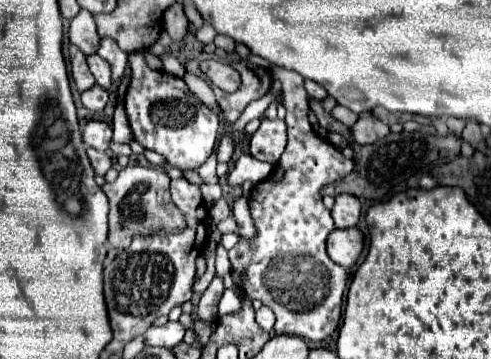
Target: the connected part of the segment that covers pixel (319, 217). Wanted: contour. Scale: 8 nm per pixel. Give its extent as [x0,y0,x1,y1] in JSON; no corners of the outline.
[228,66,354,342]

